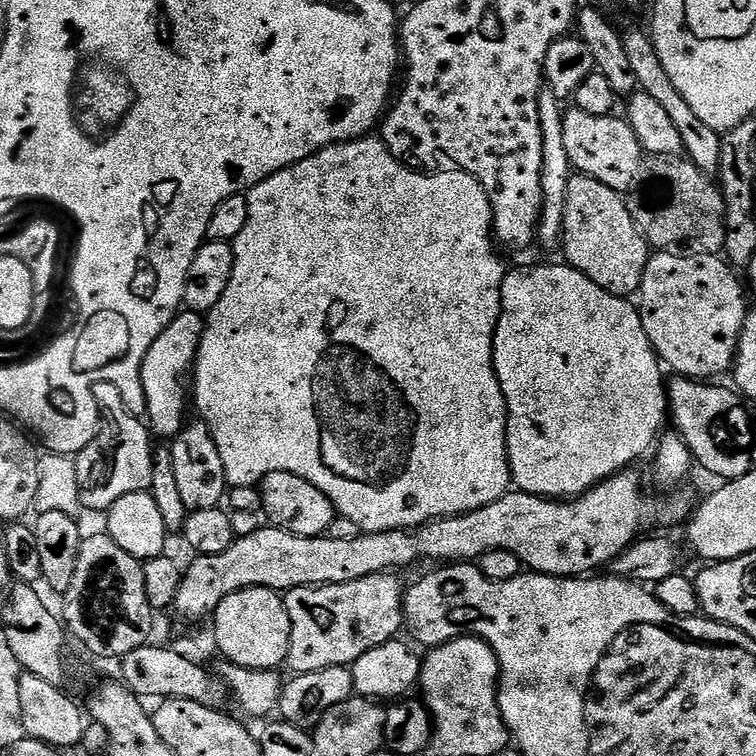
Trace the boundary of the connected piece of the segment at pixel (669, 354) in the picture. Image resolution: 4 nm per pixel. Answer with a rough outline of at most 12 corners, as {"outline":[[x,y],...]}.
{"outline":[[719,255],[648,257],[638,307],[676,376],[733,367],[750,305]]}

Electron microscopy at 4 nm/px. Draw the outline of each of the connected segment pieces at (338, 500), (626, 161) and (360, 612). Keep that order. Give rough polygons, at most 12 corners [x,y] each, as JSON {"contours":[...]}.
{"contours":[[[468,172],[248,189],[194,408],[361,533],[510,491]],[[569,107],[566,154],[579,175],[624,194],[641,175],[627,119]],[[379,572],[293,588],[287,667],[351,666],[401,635],[405,585]]]}

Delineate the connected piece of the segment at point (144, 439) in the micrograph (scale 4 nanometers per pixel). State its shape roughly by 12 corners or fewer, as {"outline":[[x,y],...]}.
{"outline":[[116,386],[102,423],[75,457],[81,505],[104,514],[151,489],[154,443]]}

